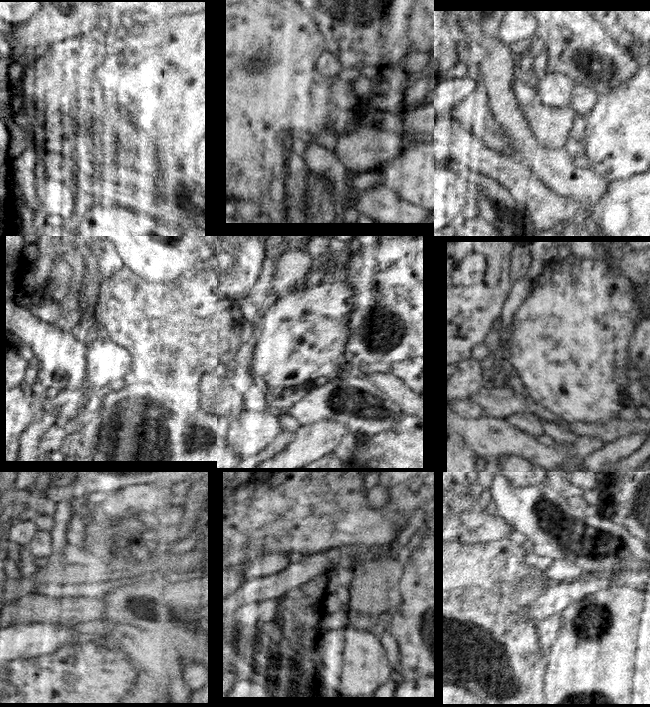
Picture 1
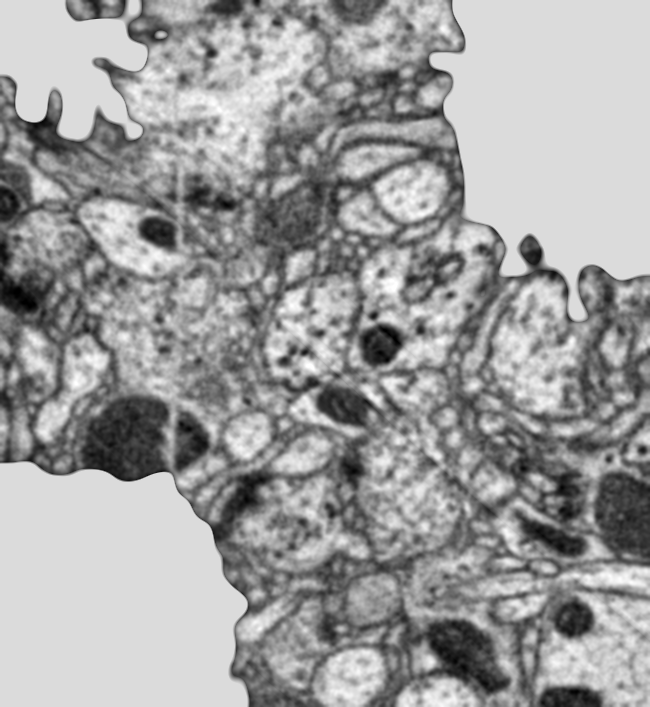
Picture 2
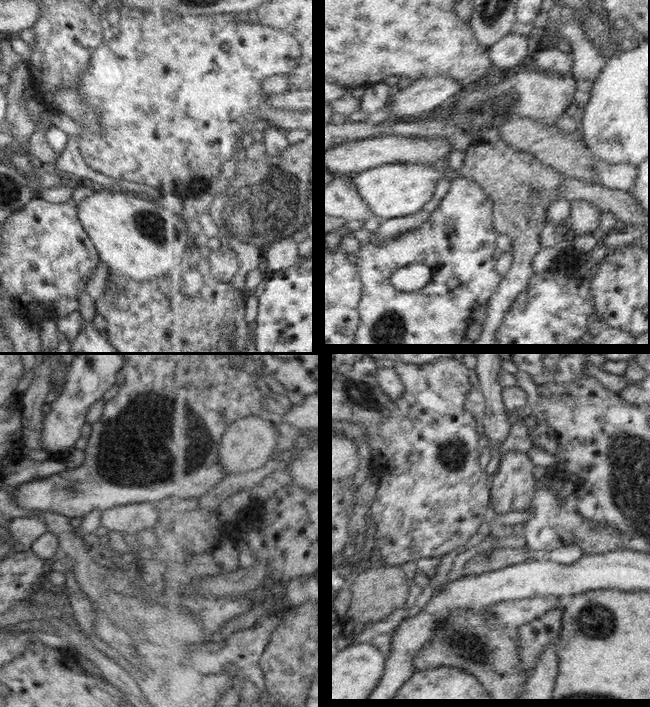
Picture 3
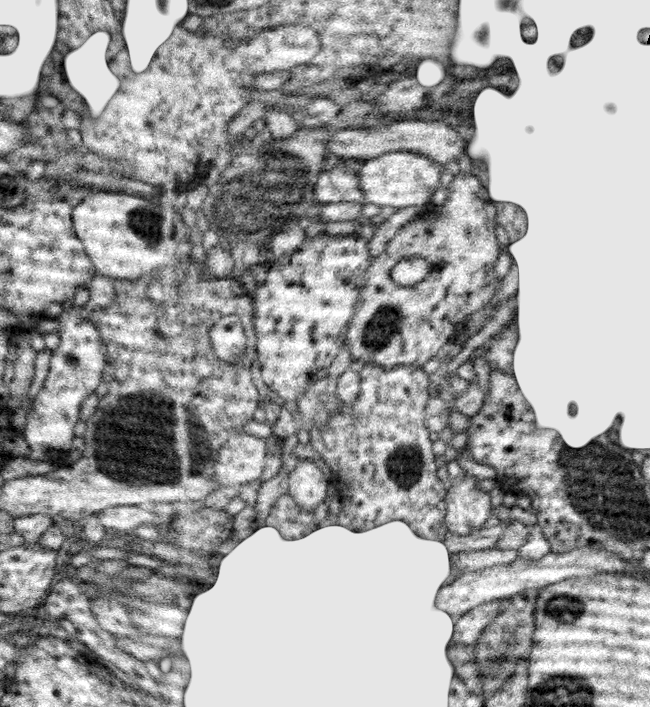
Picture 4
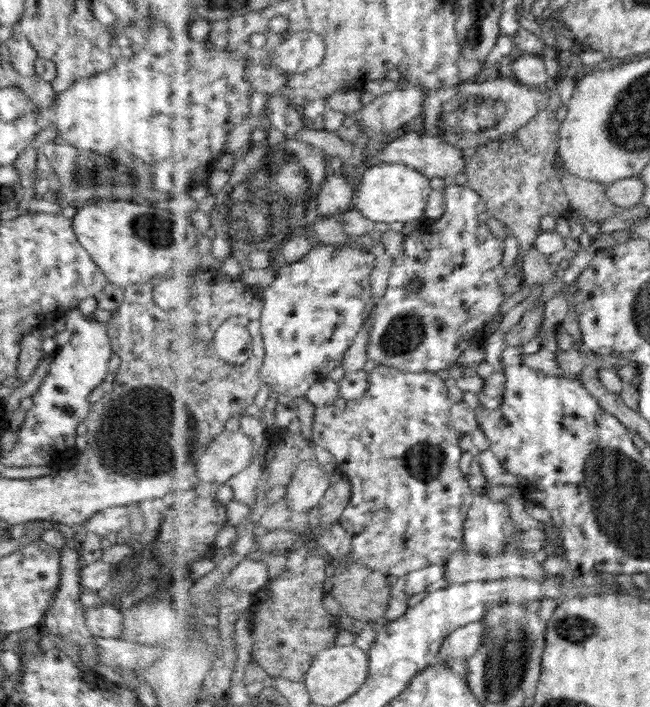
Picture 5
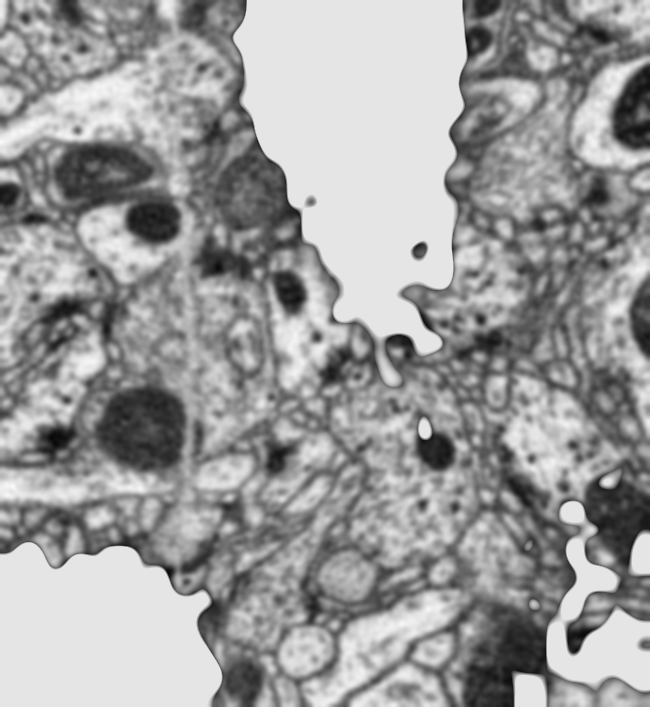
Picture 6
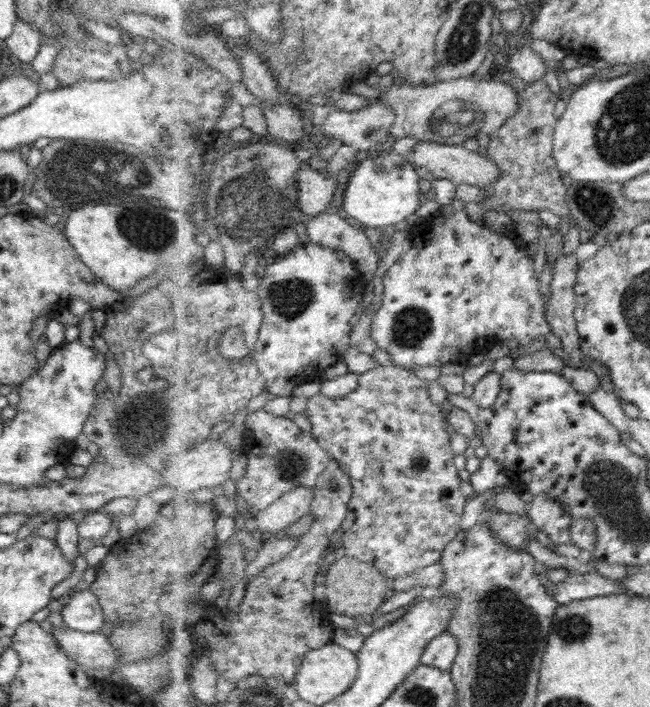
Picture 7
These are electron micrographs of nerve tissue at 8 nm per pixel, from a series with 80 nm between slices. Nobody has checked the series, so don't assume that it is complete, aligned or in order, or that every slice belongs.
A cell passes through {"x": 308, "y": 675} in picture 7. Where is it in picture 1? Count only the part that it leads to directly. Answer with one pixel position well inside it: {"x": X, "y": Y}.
{"x": 353, "y": 662}

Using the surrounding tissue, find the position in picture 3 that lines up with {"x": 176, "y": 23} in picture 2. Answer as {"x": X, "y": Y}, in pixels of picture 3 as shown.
{"x": 159, "y": 6}

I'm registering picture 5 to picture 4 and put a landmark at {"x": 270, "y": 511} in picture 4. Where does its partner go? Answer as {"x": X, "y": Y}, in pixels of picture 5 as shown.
{"x": 268, "y": 501}

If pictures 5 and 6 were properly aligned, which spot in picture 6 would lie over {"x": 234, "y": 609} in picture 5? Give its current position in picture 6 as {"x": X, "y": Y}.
{"x": 224, "y": 590}

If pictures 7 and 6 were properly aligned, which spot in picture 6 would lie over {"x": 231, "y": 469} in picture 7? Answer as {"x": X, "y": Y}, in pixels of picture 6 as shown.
{"x": 243, "y": 479}

